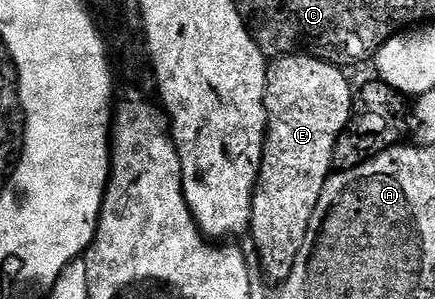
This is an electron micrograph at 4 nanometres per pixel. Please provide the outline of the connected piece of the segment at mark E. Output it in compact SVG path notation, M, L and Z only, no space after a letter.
M280 54L268 66L268 81L264 91L268 135L264 138L260 177L256 180L256 192L252 196L250 237L256 243L256 252L260 255L260 264L265 274L275 282L288 280L294 272L294 262L306 242L318 198L328 177L334 172L334 146L348 124L348 119L352 117L354 88L348 85L344 71L343 67L331 64L328 60L319 60L317 56L307 54Z

